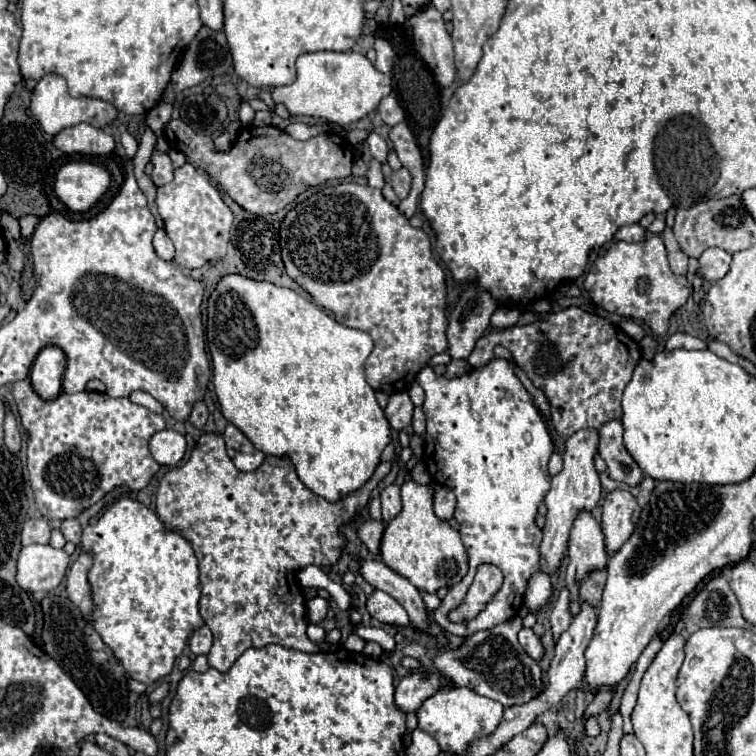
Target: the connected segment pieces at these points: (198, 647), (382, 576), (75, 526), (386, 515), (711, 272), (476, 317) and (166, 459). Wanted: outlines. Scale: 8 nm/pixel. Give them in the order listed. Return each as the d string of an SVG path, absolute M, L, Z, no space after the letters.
M207 625L197 629L189 639L189 649L193 651L193 655L207 655L211 651L211 645L213 645L213 635Z
M365 559L361 561L361 575L363 579L373 585L375 589L381 589L395 597L405 611L411 617L411 623L419 629L427 627L427 609L425 603L419 597L419 591L415 585L411 585L405 577L389 569L381 559Z
M65 519L61 523L61 531L63 531L67 541L73 541L75 545L81 543L81 525L79 525L77 519Z
M389 485L381 491L381 505L383 505L383 521L389 523L401 513L401 497L399 497L399 487Z
M709 247L699 257L699 265L701 265L701 277L715 283L715 281L719 281L721 277L727 275L729 265L731 265L731 253L723 251L719 247Z
M475 281L463 289L459 303L449 315L447 339L449 339L449 355L453 359L467 359L473 351L477 339L489 327L489 319L499 307L499 301L485 289L481 289Z
M165 429L165 431L159 431L151 437L149 449L151 449L153 459L159 465L173 467L183 459L185 449L187 449L187 441L181 433L173 431L173 429Z

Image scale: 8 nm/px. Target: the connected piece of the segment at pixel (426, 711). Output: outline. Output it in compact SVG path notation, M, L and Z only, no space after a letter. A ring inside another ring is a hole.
M465 687L441 689L439 693L429 697L417 709L419 729L423 729L431 737L435 737L441 751L449 753L449 755L461 755L461 751L465 751L469 741L485 737L491 731L495 731L497 723L501 721L501 715L503 715L503 705L501 703L497 703L493 699L487 699L487 697L481 697L475 691L465 689Z

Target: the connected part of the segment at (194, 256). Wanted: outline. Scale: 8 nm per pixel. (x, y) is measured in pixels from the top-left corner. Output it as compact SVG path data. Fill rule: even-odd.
M191 163L175 169L175 179L157 189L157 209L165 221L165 231L175 243L173 263L197 269L209 261L221 261L225 257L225 247L229 241L229 229L233 225L233 213L223 203L221 193L211 185L211 181L201 175Z

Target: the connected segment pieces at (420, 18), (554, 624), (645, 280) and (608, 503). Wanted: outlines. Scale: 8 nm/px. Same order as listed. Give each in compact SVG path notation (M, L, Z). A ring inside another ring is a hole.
M429 5L423 13L409 19L415 33L415 49L421 59L435 73L441 87L451 87L455 83L453 65L453 43L451 35L445 31L445 21L441 13Z
M563 587L561 593L559 593L559 599L551 611L551 629L553 629L553 635L555 639L559 639L559 635L569 627L571 623L571 611L569 611L569 603L571 603L571 597L569 597L569 589Z
M649 235L641 243L613 243L587 273L585 291L605 311L641 319L647 327L651 327L653 335L665 337L669 319L679 307L687 303L687 297L691 295L691 285L683 275L675 275L669 269L663 239L659 235Z
M627 489L611 491L603 501L603 535L607 553L613 555L633 533L641 507Z

